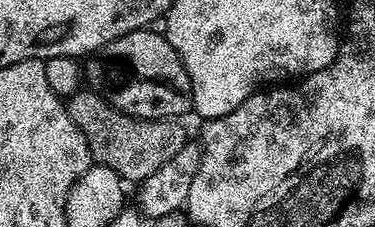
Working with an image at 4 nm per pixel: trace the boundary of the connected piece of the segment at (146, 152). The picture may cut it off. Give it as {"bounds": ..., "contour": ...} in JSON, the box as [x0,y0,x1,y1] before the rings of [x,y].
{"bounds":[67,87,186,183],"contour":[[[88,87],[81,88],[79,93],[67,98],[70,119],[86,135],[86,141],[92,152],[95,164],[105,165],[113,169],[125,182],[139,183],[144,181],[162,163],[170,163],[178,151],[186,144],[184,129],[176,119],[166,121],[151,121],[141,117],[131,117],[115,109],[103,92],[91,93]]]}

